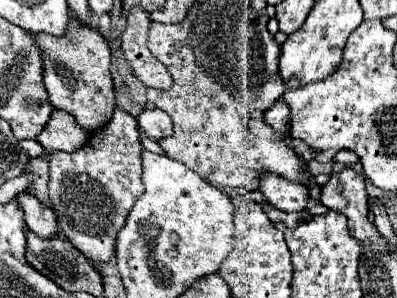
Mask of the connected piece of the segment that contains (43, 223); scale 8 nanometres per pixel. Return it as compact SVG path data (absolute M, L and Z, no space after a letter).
M21 192L17 196L17 202L25 212L25 222L31 232L35 232L39 238L57 236L57 220L53 210L47 204L39 202L37 198L33 198L33 194L27 194L27 192Z

